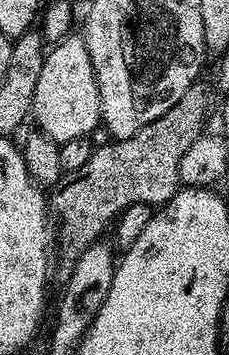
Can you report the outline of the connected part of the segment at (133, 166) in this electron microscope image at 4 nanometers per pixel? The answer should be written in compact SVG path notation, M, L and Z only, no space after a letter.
M200 88L188 90L186 96L170 108L170 112L146 124L146 128L134 136L108 140L105 146L97 145L82 168L67 171L56 191L61 190L50 198L51 209L59 222L59 253L61 250L69 260L75 259L80 251L103 239L104 229L108 225L109 229L120 214L135 202L145 202L159 208L170 201L181 185L179 165L182 156L205 133L204 117L207 114L207 96Z

